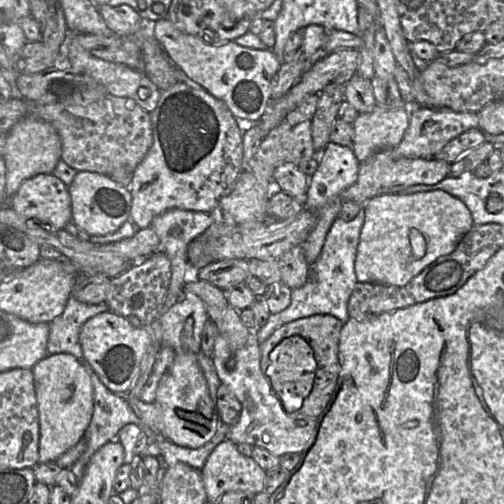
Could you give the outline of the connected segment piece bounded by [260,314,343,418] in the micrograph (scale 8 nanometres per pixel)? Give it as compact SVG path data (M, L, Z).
M317 314L286 323L278 328L266 341L260 344L261 370L266 374L269 367L270 352L284 339L291 336L301 336L312 348L316 361L316 371L312 389L303 400L299 412L317 418L329 403L336 387L340 372L339 342L343 323L329 314Z

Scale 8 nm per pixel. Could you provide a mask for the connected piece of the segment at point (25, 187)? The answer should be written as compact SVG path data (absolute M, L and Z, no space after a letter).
M52 173L37 174L25 180L7 200L16 213L37 221L46 230L60 230L71 222L68 186Z

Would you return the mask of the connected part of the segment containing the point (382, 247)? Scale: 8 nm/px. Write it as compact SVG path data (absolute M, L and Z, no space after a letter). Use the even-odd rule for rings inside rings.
M443 190L382 194L368 200L363 209L365 219L355 259L356 278L362 283L408 284L428 265L452 253L474 224L467 206Z

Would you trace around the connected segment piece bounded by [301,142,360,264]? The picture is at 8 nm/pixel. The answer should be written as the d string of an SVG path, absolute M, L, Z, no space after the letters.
M328 143L319 155L317 170L309 178L307 190L306 210L316 215L316 224L307 239L301 244L306 261L313 264L322 252L327 234L339 216L343 202L339 196L342 191L352 186L358 178L360 162L356 158L353 149L335 143Z

